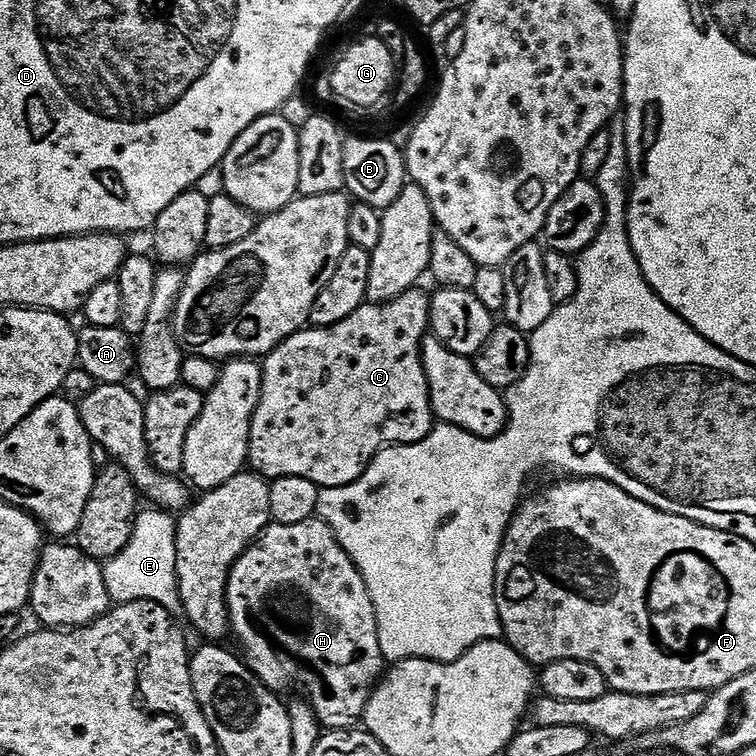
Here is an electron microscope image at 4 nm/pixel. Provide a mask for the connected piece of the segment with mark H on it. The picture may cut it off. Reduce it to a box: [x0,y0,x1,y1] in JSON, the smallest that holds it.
[226,518,386,729]

